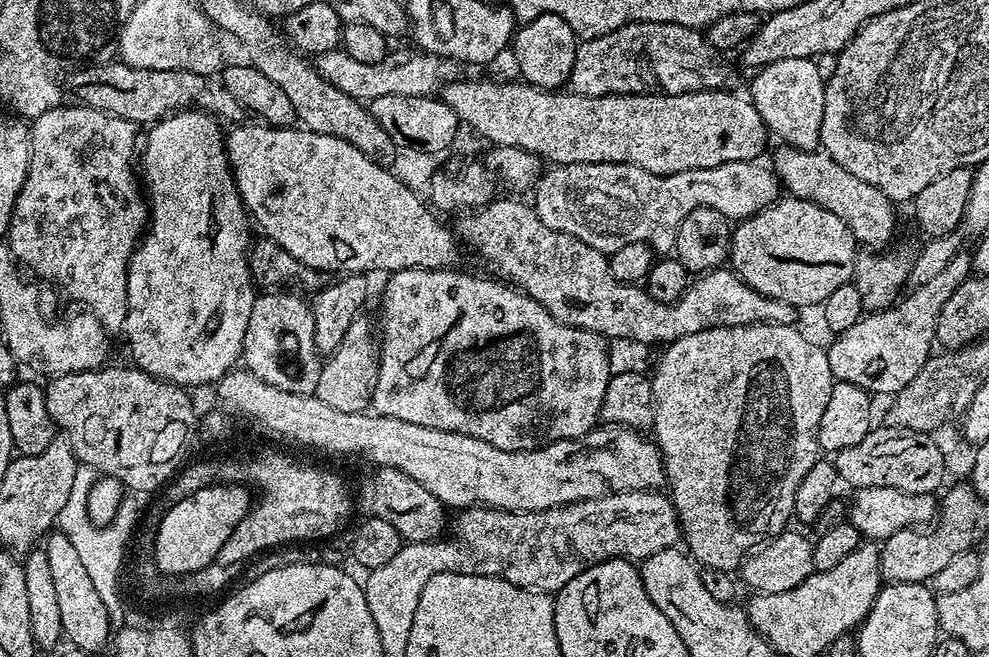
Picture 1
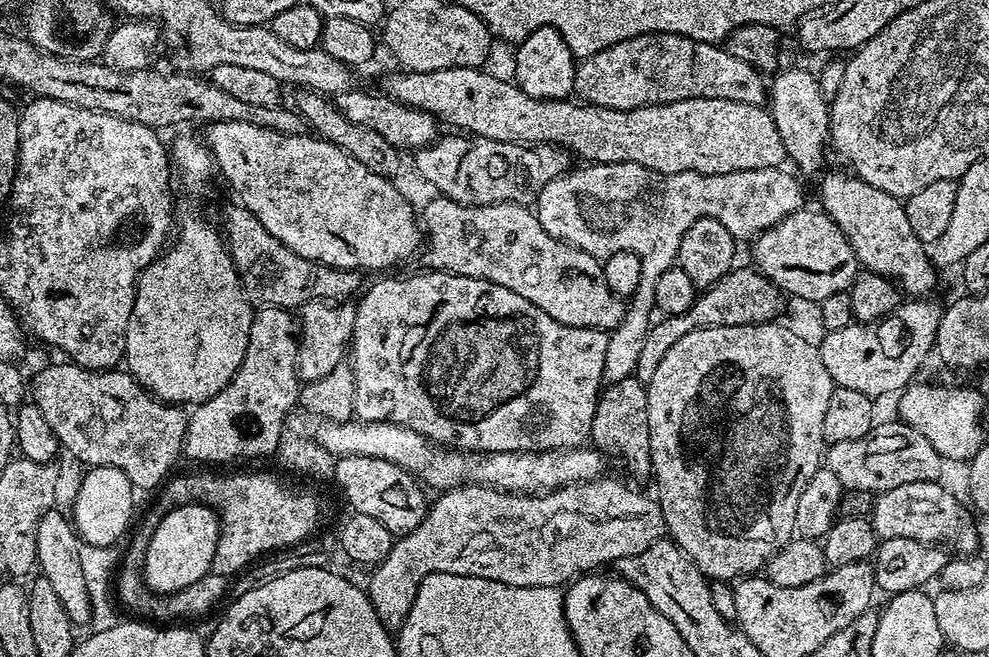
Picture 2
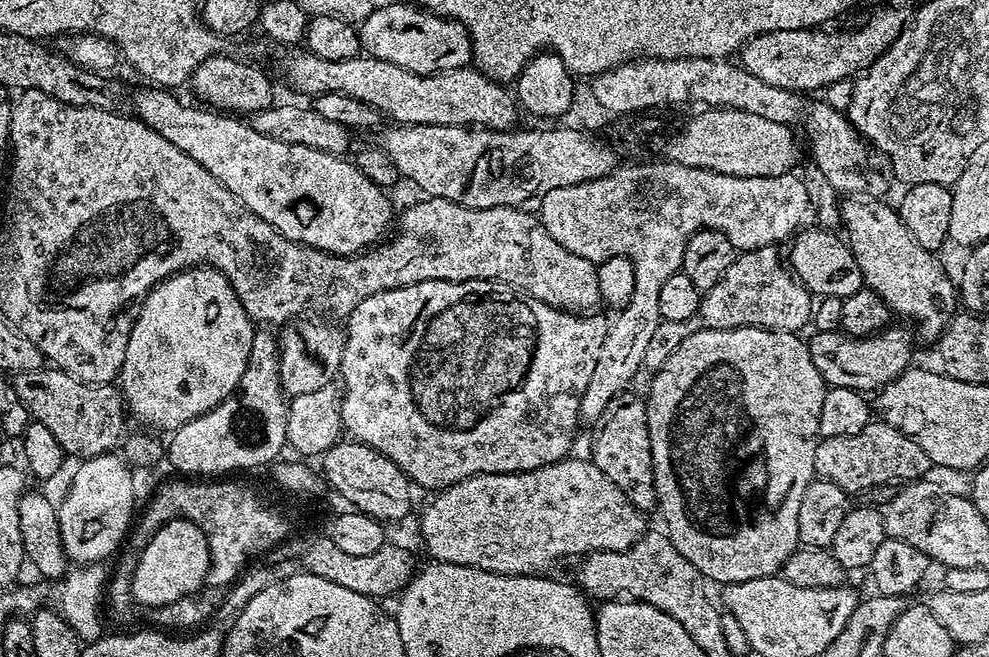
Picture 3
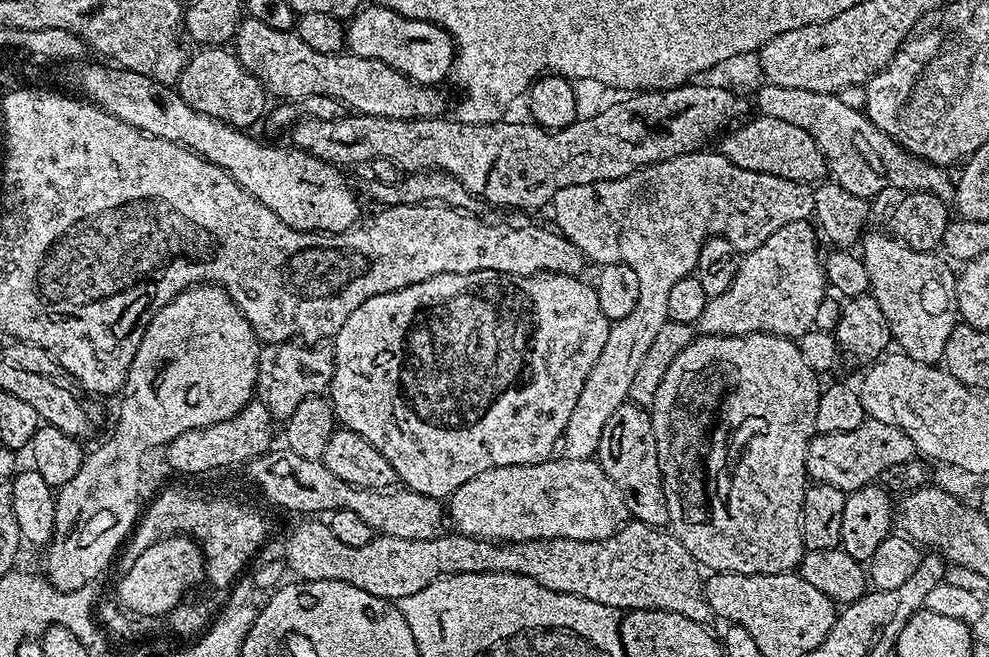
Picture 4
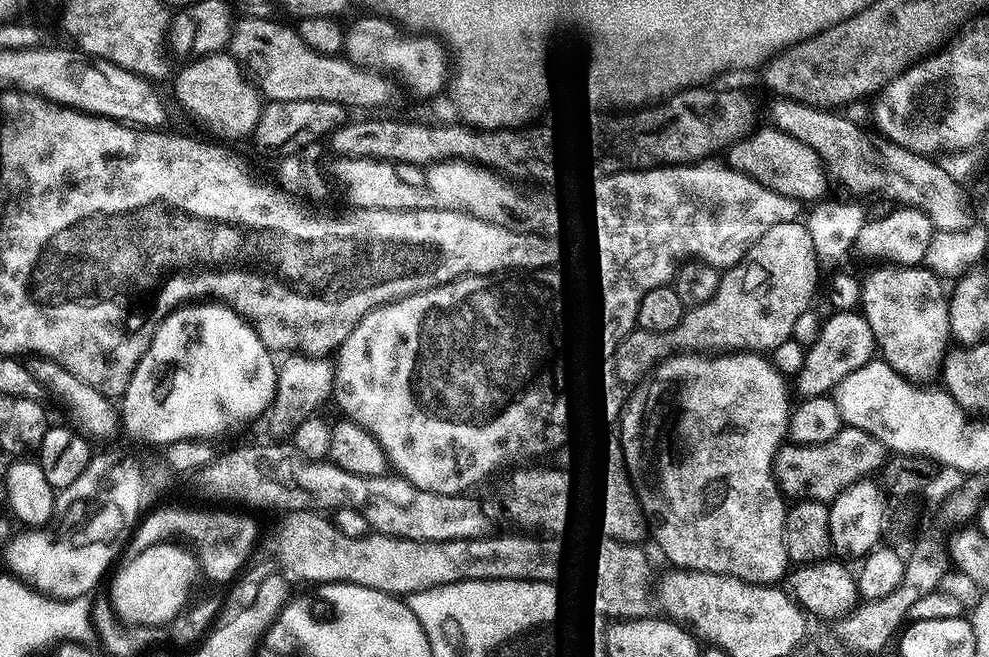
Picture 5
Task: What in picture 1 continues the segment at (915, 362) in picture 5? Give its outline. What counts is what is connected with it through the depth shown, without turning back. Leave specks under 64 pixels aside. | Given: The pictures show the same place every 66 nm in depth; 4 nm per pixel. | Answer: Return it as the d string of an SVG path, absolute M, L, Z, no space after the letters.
M787 146L778 148L770 164L789 197L814 202L814 206L822 206L822 210L830 210L830 214L842 218L857 245L865 249L884 250L891 245L888 243L896 232L896 212L892 209L895 208L894 202L889 196L870 186L870 182L854 178L846 166L838 166L838 162L834 162L832 155L826 151L801 152Z

